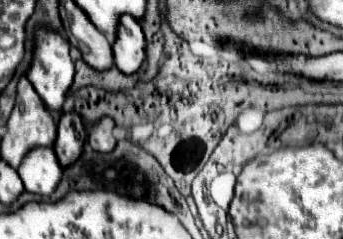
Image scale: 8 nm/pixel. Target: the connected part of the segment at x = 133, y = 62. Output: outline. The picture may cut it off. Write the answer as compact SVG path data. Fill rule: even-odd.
M123 16L123 24L119 24L119 40L113 44L115 66L123 74L137 74L147 60L147 40L137 20L131 16Z

